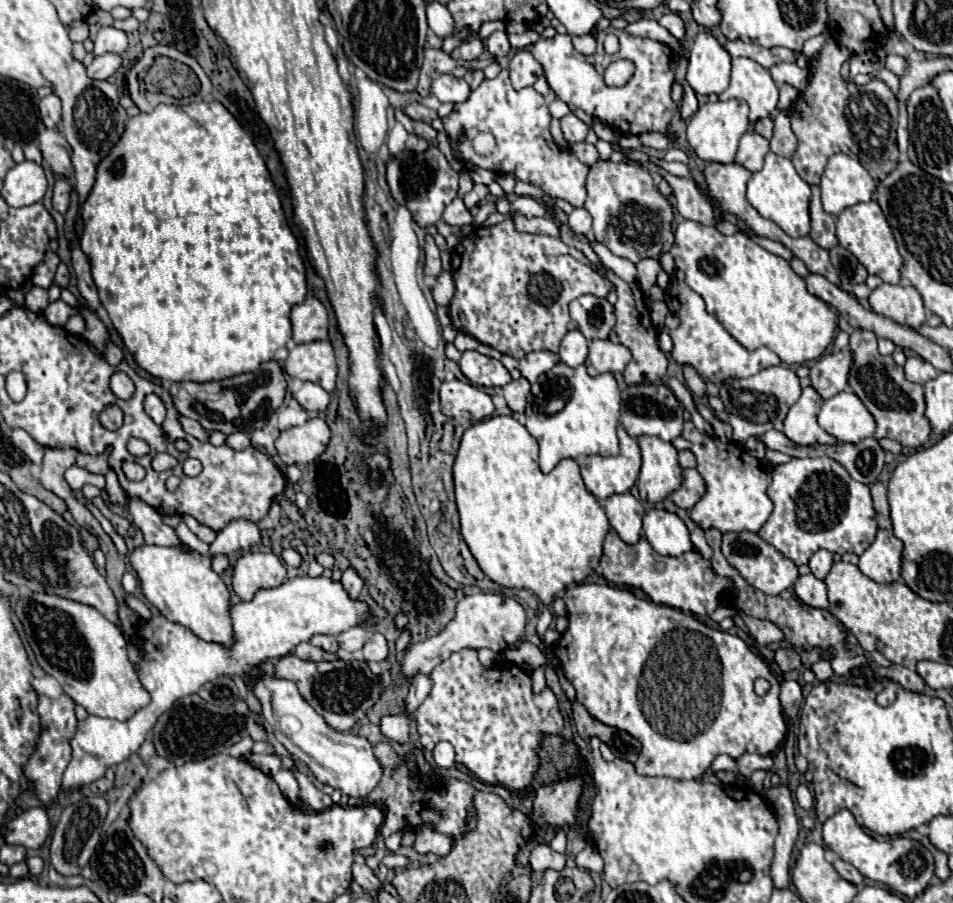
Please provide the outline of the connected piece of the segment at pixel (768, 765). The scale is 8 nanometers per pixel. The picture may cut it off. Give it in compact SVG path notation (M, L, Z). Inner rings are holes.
M742 755L738 761L738 773L742 773L744 777L750 777L754 771L758 771L758 769L764 769L764 771L768 771L768 769L772 769L772 757L770 755Z

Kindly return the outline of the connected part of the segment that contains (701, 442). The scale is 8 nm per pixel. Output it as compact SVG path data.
M692 421L684 423L682 437L692 443L690 451L696 455L696 471L702 475L706 483L706 491L700 497L700 501L690 509L690 519L700 525L704 531L718 529L720 533L740 533L740 531L752 531L756 533L770 517L772 513L772 501L766 495L766 487L770 485L772 477L762 469L762 463L756 459L742 459L742 453L728 455L720 453L716 447L716 441L710 435L700 433Z

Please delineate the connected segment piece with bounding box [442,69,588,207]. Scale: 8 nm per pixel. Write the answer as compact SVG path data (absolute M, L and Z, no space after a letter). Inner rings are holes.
M502 69L496 79L484 79L478 89L470 93L464 103L456 103L452 113L442 119L444 129L450 137L458 139L460 129L464 131L468 143L458 143L460 157L464 161L476 163L494 173L514 173L520 181L528 181L532 185L542 187L550 197L560 197L572 203L574 207L582 207L586 199L584 183L588 175L588 167L578 161L570 151L562 151L552 135L550 135L550 113L544 97L536 93L532 87L516 91L510 85L508 69ZM482 131L490 131L496 139L496 151L490 155L478 155L470 145L474 137Z

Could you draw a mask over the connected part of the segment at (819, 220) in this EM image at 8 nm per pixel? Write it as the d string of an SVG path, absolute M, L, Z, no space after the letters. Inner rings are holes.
M812 185L812 199L810 199L810 219L812 219L812 229L810 229L810 239L824 247L824 249L832 249L834 245L838 245L836 239L836 221L832 215L828 215L822 209L822 201L820 201L820 187Z

